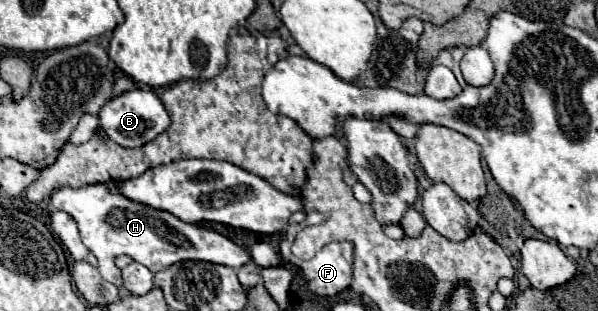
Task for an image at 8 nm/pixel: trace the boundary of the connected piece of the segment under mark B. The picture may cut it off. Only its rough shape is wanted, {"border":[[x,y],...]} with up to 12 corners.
{"border":[[140,87],[106,101],[100,129],[126,149],[170,125],[158,95]]}

